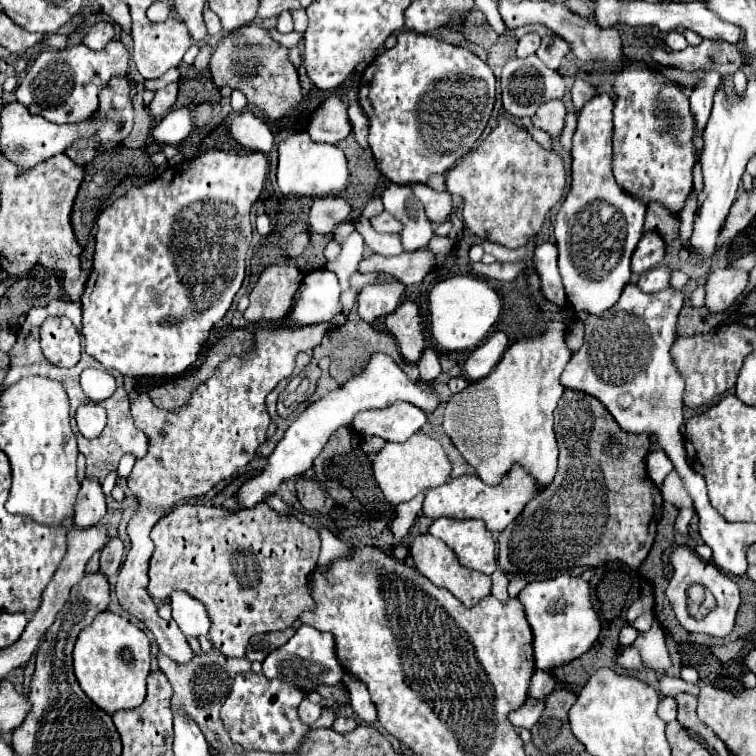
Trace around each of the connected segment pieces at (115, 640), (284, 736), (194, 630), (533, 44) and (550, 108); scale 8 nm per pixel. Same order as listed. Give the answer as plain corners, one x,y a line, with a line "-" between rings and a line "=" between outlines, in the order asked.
110,610
98,614
76,638
74,674
86,696
104,712
114,714
122,708
136,708
146,698
146,676
150,674
150,640
142,628
132,624
126,616
=
240,672
234,678
232,690
222,704
220,718
230,738
244,750
266,750
266,752
292,752
310,730
298,718
298,704
304,692
284,682
268,680
262,672
=
176,592
170,598
170,606
174,610
172,618
184,636
198,638
202,634
208,634
208,630
210,630
208,614
206,614
204,606
200,606
200,602
196,602
196,598
192,598
184,592
=
526,34
526,36
522,36
520,40
518,40
518,48
516,48
516,56
518,58
524,58
524,56
530,56
530,54
534,54
536,50
538,50
538,46
540,46
540,36
538,34
=
556,100
556,102
546,102
544,106
540,106
540,110
532,116
532,124
538,128
538,130
544,130
548,132
550,136
560,136
564,126
566,126
566,104
562,100

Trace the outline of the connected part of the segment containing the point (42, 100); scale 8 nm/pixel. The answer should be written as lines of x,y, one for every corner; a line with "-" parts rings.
110,40
104,50
88,50
82,44
66,50
44,50
30,64
24,80
16,88
16,100
24,104
32,114
46,118
54,124
82,122
98,112
98,94
114,76
128,74
130,54
120,40

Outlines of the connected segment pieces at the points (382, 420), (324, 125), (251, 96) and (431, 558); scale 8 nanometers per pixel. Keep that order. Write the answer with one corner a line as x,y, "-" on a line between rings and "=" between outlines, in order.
396,402
382,410
366,410
356,416
352,428
358,434
380,436
388,442
404,442
428,422
426,412
410,402
=
338,96
328,98
312,116
308,134
314,142
326,142
326,144
336,144
338,140
344,140
350,130
350,118
346,114
348,104
342,102
=
246,26
228,34
212,54
210,74
218,88
226,84
230,88
240,88
246,94
248,102
264,110
268,120
280,120
284,116
290,116
302,100
298,72
288,60
288,48
272,40
266,28
=
418,534
410,546
410,554
412,554
414,564
420,574
424,574
432,584
448,588
466,606
474,606
476,602
480,602
480,598
490,594
490,576
476,572
476,570
470,570
466,566
460,566
454,552
442,540
434,538
432,534

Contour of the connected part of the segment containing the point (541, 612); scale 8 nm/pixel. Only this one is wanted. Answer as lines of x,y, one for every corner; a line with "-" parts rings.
558,576
552,580
530,582
520,590
518,600
526,610
534,634
534,664
538,670
552,672
586,654
600,634
600,620
592,608
588,582
578,576

